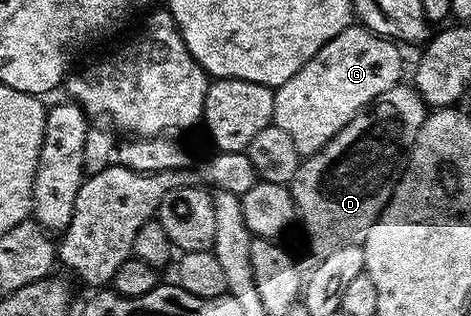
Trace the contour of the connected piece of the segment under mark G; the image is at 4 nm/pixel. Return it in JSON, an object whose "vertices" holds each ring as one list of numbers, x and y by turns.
{"vertices":[[365,26,346,27,334,40,322,44,286,84,275,87,274,125,290,136,300,155,318,153,361,110,367,110,390,88,401,85,404,62,400,59,400,50,391,38,384,38]]}

